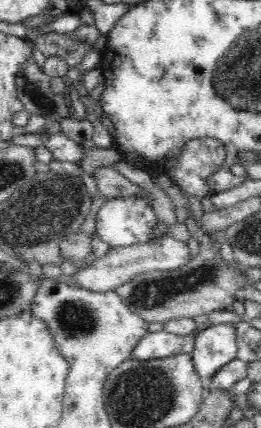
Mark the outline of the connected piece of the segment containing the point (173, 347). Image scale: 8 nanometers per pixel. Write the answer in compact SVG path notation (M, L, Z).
M166 330L148 333L133 350L132 359L165 359L180 353L193 354L195 340L200 331L190 335L177 335Z

